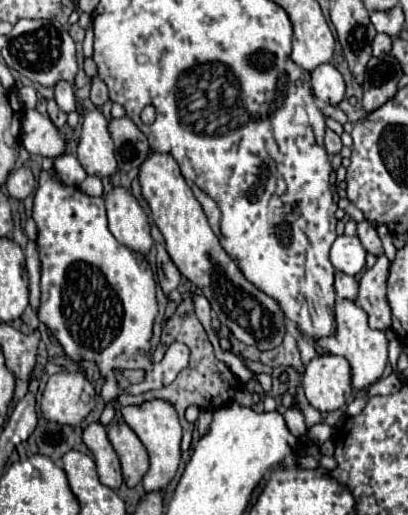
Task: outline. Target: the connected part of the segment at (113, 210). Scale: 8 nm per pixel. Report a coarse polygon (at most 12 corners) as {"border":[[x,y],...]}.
{"border":[[127,189],[105,197],[109,231],[141,255],[153,247],[147,215]]}

